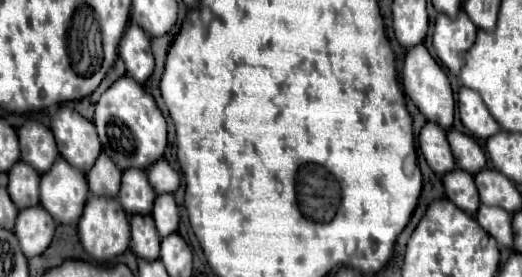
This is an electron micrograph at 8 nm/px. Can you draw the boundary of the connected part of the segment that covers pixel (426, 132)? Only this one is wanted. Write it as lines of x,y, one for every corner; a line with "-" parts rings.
427,122
423,126
419,134
419,150
437,176
445,176
449,170
455,170
453,154
447,142
447,132
435,122

